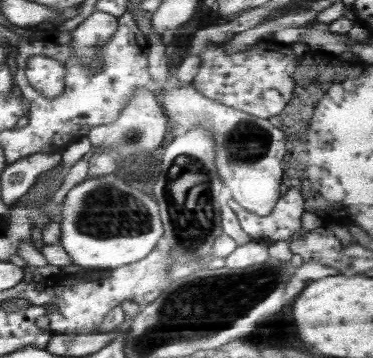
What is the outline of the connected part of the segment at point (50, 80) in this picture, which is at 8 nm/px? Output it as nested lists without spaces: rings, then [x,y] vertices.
[[[37,55],[29,58],[25,77],[28,77],[29,85],[49,99],[61,96],[65,89],[65,66],[49,57]]]

